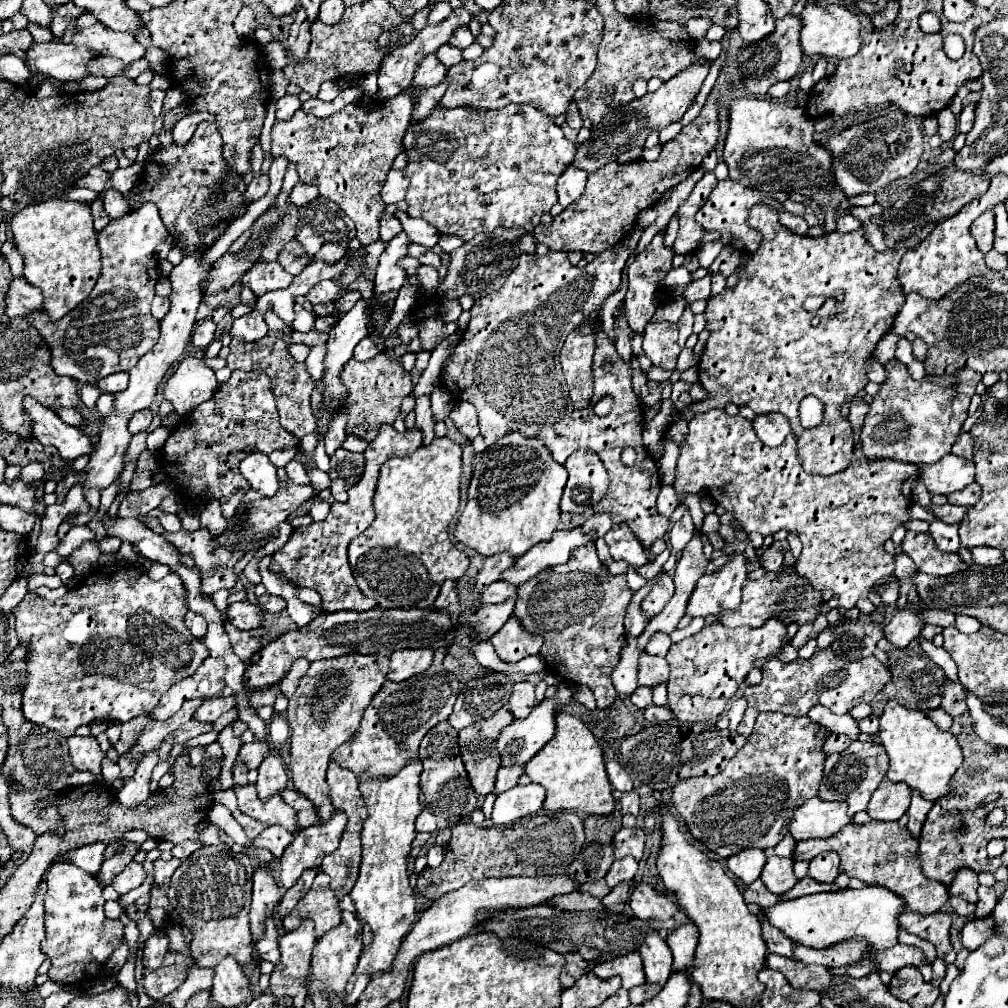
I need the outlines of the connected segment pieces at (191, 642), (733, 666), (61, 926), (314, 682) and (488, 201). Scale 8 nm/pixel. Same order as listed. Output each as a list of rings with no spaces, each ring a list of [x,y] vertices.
[[[116,564],[108,570],[116,572],[98,581],[92,573],[82,586],[68,590],[68,594],[56,602],[28,592],[14,608],[20,642],[30,644],[26,656],[30,680],[22,700],[24,716],[38,726],[62,732],[66,738],[74,736],[76,728],[84,724],[88,726],[100,720],[128,722],[140,712],[150,712],[172,684],[192,676],[204,658],[210,656],[204,642],[194,638],[184,626],[184,616],[188,612],[186,588],[176,574],[168,574],[156,582],[142,570],[124,564]]]
[[[768,620],[760,628],[726,628],[720,622],[706,624],[698,634],[684,638],[678,644],[670,646],[670,652],[666,656],[670,664],[670,680],[668,680],[668,706],[674,712],[674,716],[682,722],[708,722],[718,718],[722,712],[730,708],[728,700],[736,696],[740,684],[746,680],[746,674],[752,668],[762,668],[766,660],[780,654],[780,650],[786,644],[786,628],[778,620]]]
[[[52,864],[46,872],[48,892],[44,896],[46,906],[46,940],[42,944],[44,954],[50,958],[48,978],[64,986],[78,986],[88,990],[94,986],[94,976],[104,974],[106,962],[114,948],[122,944],[124,924],[110,920],[104,914],[104,896],[100,882],[80,870],[74,864]]]
[[[348,654],[330,660],[316,660],[308,674],[300,680],[294,696],[288,702],[286,718],[292,730],[290,770],[294,788],[302,792],[318,810],[318,822],[324,824],[332,816],[332,802],[328,798],[326,768],[332,752],[348,742],[360,726],[364,708],[372,702],[388,674],[388,658]]]
[[[508,104],[506,108],[500,110],[468,110],[468,108],[436,108],[424,122],[416,122],[408,128],[404,136],[404,152],[408,154],[408,166],[404,168],[404,176],[410,180],[410,188],[406,192],[406,204],[408,204],[408,214],[412,218],[424,218],[430,226],[434,226],[440,234],[454,234],[460,236],[462,240],[470,240],[480,232],[488,232],[494,228],[524,228],[532,220],[534,214],[544,214],[550,212],[550,208],[558,202],[556,194],[556,180],[564,172],[566,166],[572,164],[572,158],[576,154],[576,146],[564,138],[560,126],[556,126],[554,118],[540,112],[536,106],[528,104]]]

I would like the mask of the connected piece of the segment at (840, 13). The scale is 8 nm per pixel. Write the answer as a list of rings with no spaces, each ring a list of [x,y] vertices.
[[[806,4],[804,12],[800,14],[800,18],[804,18],[804,26],[800,32],[800,42],[802,42],[802,50],[804,54],[820,54],[820,56],[830,56],[834,60],[842,60],[842,58],[852,58],[854,54],[858,54],[860,46],[862,46],[862,38],[860,38],[860,18],[856,12],[840,6],[840,4]]]

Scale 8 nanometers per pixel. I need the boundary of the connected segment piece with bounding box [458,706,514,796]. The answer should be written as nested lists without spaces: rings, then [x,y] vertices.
[[[502,706],[500,710],[496,710],[494,716],[486,718],[486,720],[478,720],[466,728],[460,730],[460,736],[458,736],[458,744],[460,744],[460,752],[462,752],[462,760],[464,760],[464,766],[466,766],[466,772],[468,772],[468,778],[470,778],[470,784],[474,788],[476,794],[480,796],[488,796],[492,790],[494,790],[494,782],[496,782],[496,772],[500,768],[500,754],[496,750],[496,740],[500,736],[500,732],[512,724],[514,716],[512,712]]]

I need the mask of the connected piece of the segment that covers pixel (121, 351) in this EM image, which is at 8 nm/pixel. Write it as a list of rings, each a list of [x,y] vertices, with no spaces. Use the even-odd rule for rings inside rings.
[[[148,202],[138,210],[124,214],[118,220],[112,220],[100,234],[98,246],[102,252],[102,274],[90,292],[90,296],[80,302],[72,312],[68,312],[58,322],[50,322],[50,318],[42,318],[42,312],[26,316],[32,326],[38,326],[44,340],[52,350],[52,366],[60,376],[72,376],[82,384],[96,384],[100,378],[114,372],[128,372],[136,366],[136,362],[154,348],[160,336],[160,322],[150,314],[152,298],[156,296],[156,284],[160,280],[158,260],[154,256],[156,246],[168,238],[168,230],[160,220],[156,204]]]

